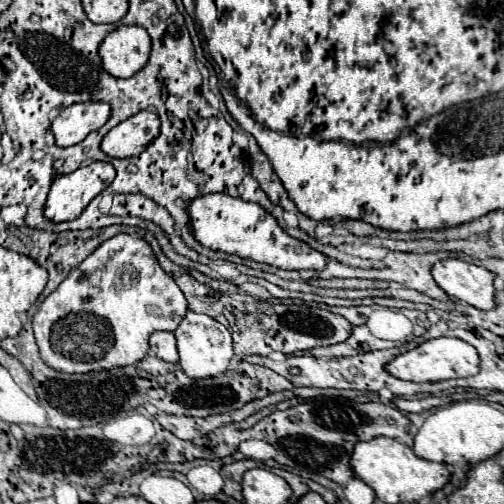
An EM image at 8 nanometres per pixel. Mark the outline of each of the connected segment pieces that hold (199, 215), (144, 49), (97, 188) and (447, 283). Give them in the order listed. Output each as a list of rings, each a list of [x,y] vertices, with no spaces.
[[[210,193],[190,201],[188,213],[192,217],[192,229],[196,239],[214,251],[232,253],[238,257],[250,257],[260,263],[268,263],[280,269],[324,269],[326,255],[312,249],[308,243],[290,237],[276,221],[274,215],[258,203],[248,203],[226,193]]]
[[[130,25],[112,31],[100,45],[100,57],[104,69],[114,75],[128,79],[146,67],[150,57],[152,41],[144,27]]]
[[[92,161],[70,175],[60,175],[50,187],[44,215],[54,223],[76,219],[114,177],[116,169],[104,161]]]
[[[462,259],[438,261],[432,269],[436,283],[452,297],[478,309],[494,309],[494,273]]]

